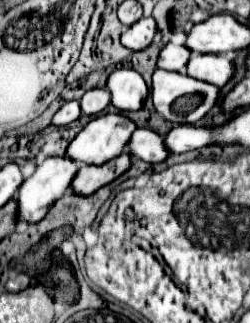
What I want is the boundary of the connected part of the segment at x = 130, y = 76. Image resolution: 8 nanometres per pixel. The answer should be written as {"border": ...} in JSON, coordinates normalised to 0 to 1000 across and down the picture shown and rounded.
{"border":[[[468,214],[428,245],[444,319],[476,344],[556,344],[596,294],[580,245],[540,214]]]}

